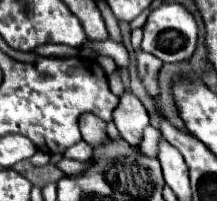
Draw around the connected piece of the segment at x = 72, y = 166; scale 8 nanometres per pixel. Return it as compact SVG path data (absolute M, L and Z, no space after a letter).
M63 158L57 166L59 166L65 174L69 174L69 176L77 176L77 174L85 172L85 170L89 168L89 164L91 164L91 160L87 160L87 162L77 162L77 160L71 160L71 158Z

